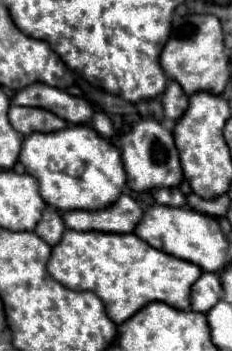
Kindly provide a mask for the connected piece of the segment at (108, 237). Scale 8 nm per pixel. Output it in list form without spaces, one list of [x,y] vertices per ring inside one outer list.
[[[66,229],[60,243],[52,247],[46,269],[68,289],[96,293],[104,301],[108,317],[118,325],[152,301],[168,303],[174,309],[190,309],[190,287],[202,275],[202,269],[194,263],[158,251],[134,233],[72,229]]]

